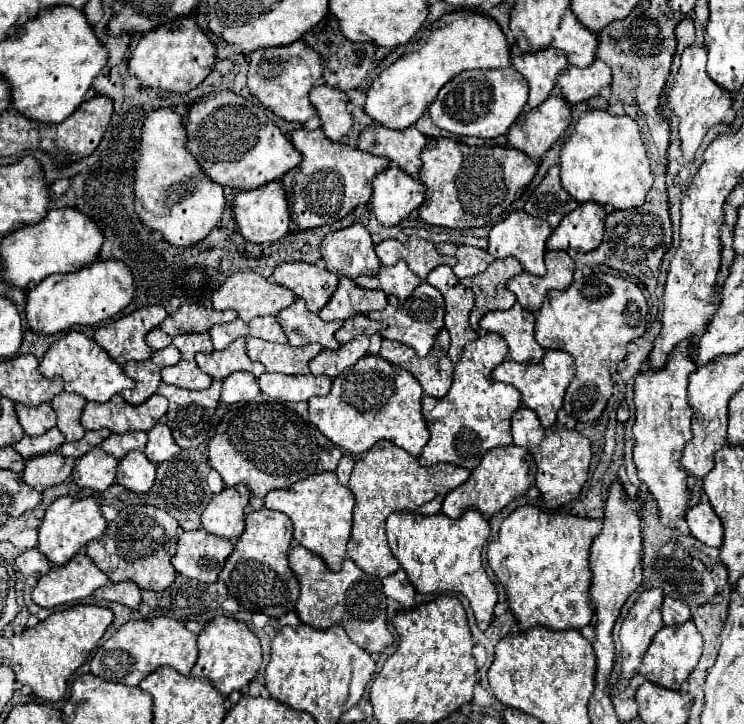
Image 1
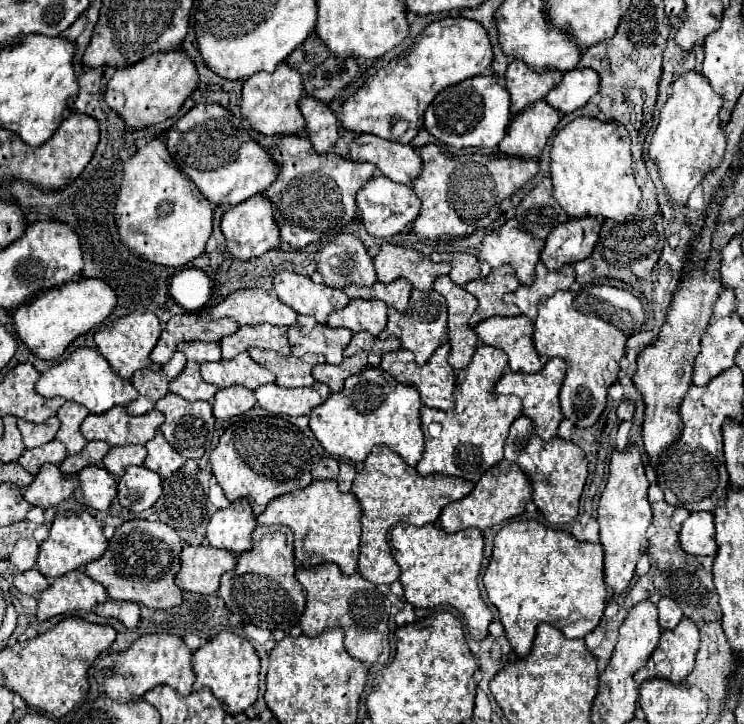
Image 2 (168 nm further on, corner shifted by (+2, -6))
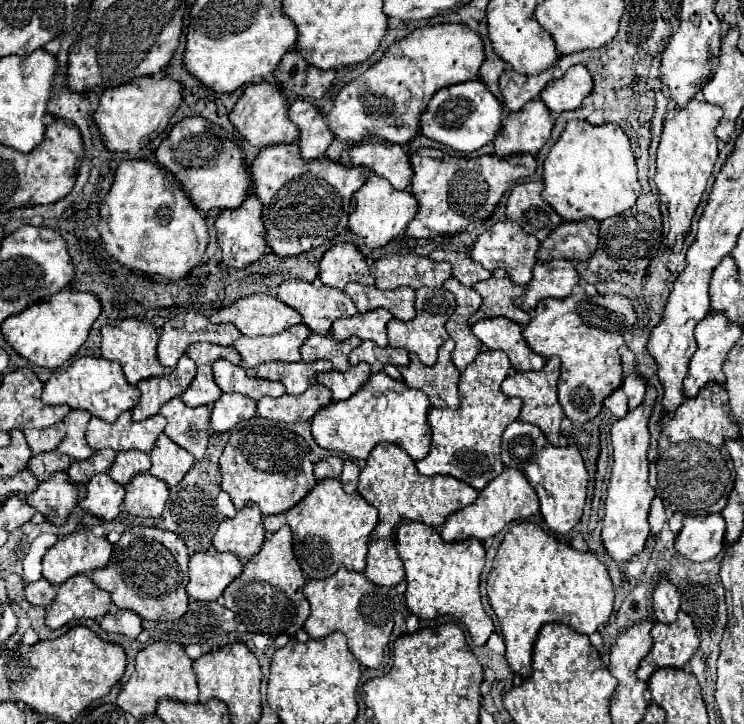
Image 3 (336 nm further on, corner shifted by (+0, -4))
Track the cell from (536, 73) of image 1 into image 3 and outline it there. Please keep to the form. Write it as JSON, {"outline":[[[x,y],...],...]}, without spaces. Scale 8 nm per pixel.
{"outline":[[[505,70],[501,74],[501,80],[499,80],[505,108],[509,112],[517,112],[523,104],[527,104],[529,100],[537,98],[541,94],[541,90],[551,80],[553,80],[553,72],[551,70],[535,74],[535,76],[515,74],[515,70]]]}

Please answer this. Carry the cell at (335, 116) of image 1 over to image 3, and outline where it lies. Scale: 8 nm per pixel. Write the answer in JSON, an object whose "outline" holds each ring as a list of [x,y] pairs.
{"outline":[[[295,100],[295,102],[291,104],[291,108],[289,108],[289,118],[297,124],[297,128],[299,128],[299,132],[301,132],[301,136],[299,136],[301,156],[303,156],[305,160],[315,160],[315,158],[323,156],[325,150],[329,148],[329,144],[331,144],[333,138],[335,138],[333,132],[329,130],[329,124],[327,124],[325,114],[323,114],[317,106],[313,106],[311,102],[307,102],[307,100]]]}

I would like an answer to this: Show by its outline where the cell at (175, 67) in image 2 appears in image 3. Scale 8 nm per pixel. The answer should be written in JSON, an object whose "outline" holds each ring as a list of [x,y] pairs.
{"outline":[[[145,76],[145,78],[137,78],[131,80],[127,84],[121,84],[117,88],[105,88],[103,96],[101,96],[101,104],[95,112],[95,122],[99,126],[99,132],[105,140],[105,146],[111,152],[131,152],[135,154],[141,146],[139,142],[143,142],[143,138],[147,138],[151,132],[157,130],[159,124],[167,124],[169,118],[177,112],[183,96],[183,86],[169,78],[169,76]]]}

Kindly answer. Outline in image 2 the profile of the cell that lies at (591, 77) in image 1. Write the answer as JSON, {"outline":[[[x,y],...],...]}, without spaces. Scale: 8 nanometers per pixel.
{"outline":[[[575,68],[563,76],[559,86],[555,86],[545,102],[555,106],[555,110],[569,114],[589,102],[599,90],[599,74],[591,68]]]}

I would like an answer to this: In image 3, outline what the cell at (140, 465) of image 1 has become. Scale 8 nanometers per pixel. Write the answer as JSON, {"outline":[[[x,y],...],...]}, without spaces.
{"outline":[[[143,472],[133,476],[127,484],[125,484],[125,500],[123,506],[129,514],[133,516],[159,516],[165,508],[167,496],[169,496],[169,486]]]}

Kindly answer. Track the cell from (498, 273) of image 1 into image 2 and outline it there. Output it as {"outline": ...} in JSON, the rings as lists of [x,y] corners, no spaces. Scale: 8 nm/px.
{"outline":[[[501,266],[493,270],[487,278],[465,284],[463,288],[479,300],[475,314],[469,318],[469,326],[473,328],[475,324],[491,316],[519,316],[521,312],[515,304],[503,302],[503,294],[515,292],[517,286],[519,280],[515,278],[515,270],[511,266]]]}

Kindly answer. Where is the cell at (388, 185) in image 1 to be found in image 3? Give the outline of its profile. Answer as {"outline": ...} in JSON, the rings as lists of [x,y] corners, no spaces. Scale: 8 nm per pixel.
{"outline":[[[371,174],[369,180],[361,186],[361,190],[355,192],[353,204],[351,204],[351,216],[349,216],[349,228],[363,236],[365,244],[369,248],[385,246],[391,238],[397,238],[403,234],[407,224],[417,214],[417,200],[409,190],[395,190],[385,178]]]}

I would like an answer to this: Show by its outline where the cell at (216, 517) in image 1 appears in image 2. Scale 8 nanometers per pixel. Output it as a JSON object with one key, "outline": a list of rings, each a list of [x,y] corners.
{"outline":[[[239,498],[229,508],[213,514],[207,526],[207,540],[215,548],[225,548],[235,554],[251,550],[251,534],[257,522],[247,498]]]}

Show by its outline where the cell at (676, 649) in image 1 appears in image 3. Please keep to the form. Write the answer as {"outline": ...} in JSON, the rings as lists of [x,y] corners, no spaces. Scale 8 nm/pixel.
{"outline":[[[679,612],[673,624],[657,622],[651,636],[653,648],[635,672],[639,680],[649,680],[659,668],[685,668],[701,644],[693,620],[685,612]]]}

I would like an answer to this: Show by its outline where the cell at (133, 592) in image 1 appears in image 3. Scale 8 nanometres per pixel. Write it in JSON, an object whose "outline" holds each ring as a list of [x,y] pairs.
{"outline":[[[119,610],[119,612],[109,612],[101,620],[101,628],[107,632],[117,632],[127,638],[137,638],[141,634],[141,618],[135,612],[129,610]]]}

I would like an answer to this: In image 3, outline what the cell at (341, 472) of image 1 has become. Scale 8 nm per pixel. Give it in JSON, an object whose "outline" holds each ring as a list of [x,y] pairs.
{"outline":[[[345,460],[343,472],[341,472],[341,476],[339,476],[339,480],[341,480],[345,492],[355,492],[355,490],[357,490],[359,472],[361,472],[361,470],[359,470],[359,466],[357,466],[353,460]]]}

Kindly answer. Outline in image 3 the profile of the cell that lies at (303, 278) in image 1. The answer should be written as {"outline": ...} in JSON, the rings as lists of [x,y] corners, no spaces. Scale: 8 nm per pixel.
{"outline":[[[285,280],[277,292],[279,300],[303,316],[303,324],[317,334],[331,330],[333,320],[357,314],[349,296],[331,286],[313,286],[305,280]]]}

